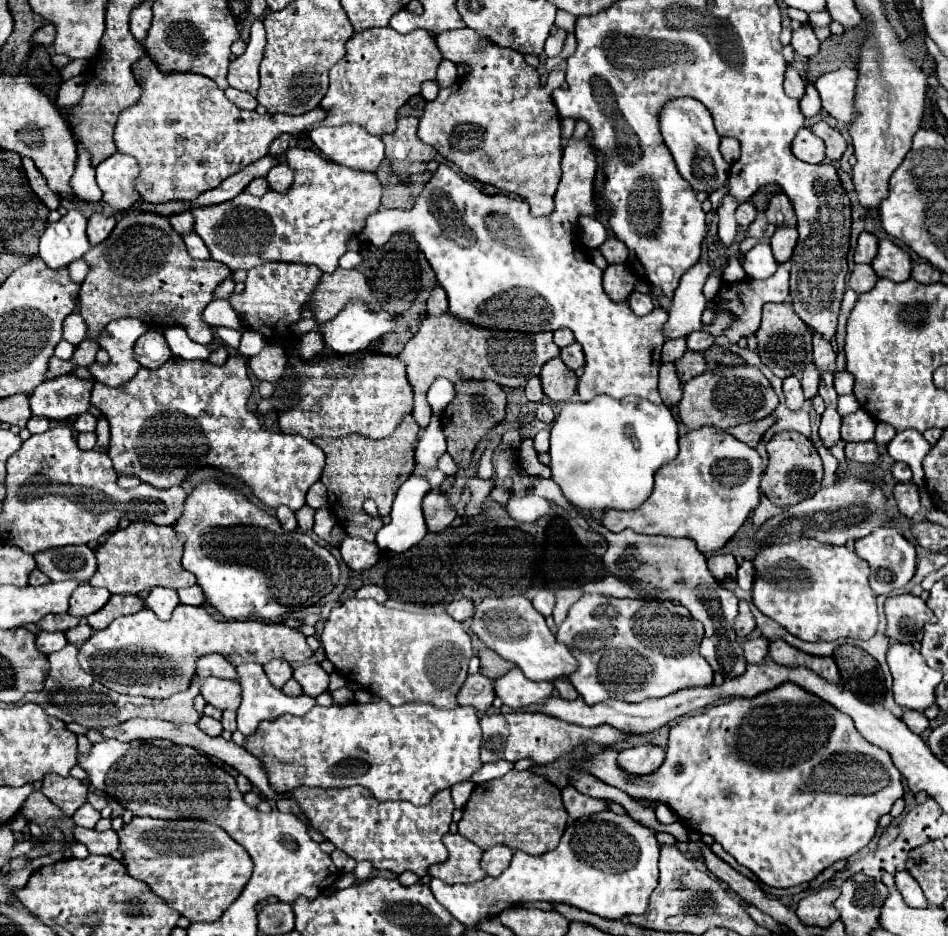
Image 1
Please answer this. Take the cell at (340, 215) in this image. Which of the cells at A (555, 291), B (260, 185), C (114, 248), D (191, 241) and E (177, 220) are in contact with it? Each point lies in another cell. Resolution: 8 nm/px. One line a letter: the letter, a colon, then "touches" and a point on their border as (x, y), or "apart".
A: touches (365, 220)
B: touches (256, 195)
C: touches (222, 263)
D: touches (203, 242)
E: touches (193, 219)

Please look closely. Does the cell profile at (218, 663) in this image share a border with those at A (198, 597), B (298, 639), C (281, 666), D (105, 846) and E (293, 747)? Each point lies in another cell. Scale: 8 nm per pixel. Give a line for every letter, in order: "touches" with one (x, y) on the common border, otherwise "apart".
A: apart
B: touches (211, 653)
C: apart
D: apart
E: apart

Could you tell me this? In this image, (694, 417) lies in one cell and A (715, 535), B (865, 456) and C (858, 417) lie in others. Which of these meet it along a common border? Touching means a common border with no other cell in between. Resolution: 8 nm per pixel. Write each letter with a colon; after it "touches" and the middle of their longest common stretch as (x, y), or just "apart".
A: touches (708, 425)
B: apart
C: apart

